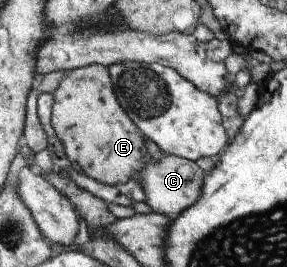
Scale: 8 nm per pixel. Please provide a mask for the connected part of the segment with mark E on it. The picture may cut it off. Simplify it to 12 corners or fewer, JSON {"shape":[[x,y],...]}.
{"shape":[[108,67],[67,71],[51,123],[69,161],[104,185],[150,161]]}

